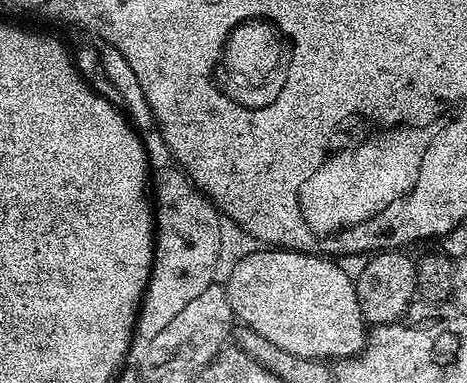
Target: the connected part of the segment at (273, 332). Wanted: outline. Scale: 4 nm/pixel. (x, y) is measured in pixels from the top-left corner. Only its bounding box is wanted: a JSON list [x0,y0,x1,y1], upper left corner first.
[227,249,367,361]

